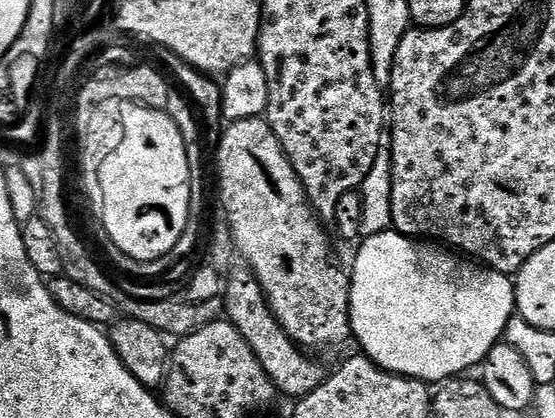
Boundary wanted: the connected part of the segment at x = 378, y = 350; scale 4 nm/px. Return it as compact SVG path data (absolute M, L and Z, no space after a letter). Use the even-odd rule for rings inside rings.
M395 230L379 232L367 237L360 246L361 248L356 252L356 261L353 262L352 268L350 267L350 283L352 285L350 290L350 322L352 323L352 336L360 343L359 351L363 355L375 362L382 370L393 372L396 376L409 376L412 380L422 380L429 386L436 386L445 380L463 377L465 374L471 373L468 371L475 364L476 367L483 365L492 347L501 343L506 326L516 312L516 285L511 275L495 272L492 268L481 266L476 262L469 262L443 247L433 246L431 243L421 242L410 236L403 236L402 233Z

